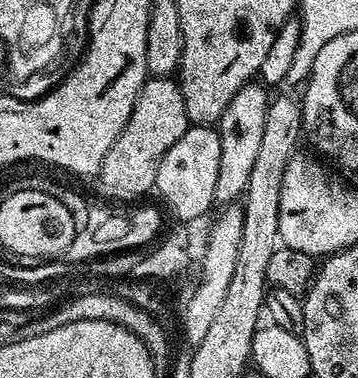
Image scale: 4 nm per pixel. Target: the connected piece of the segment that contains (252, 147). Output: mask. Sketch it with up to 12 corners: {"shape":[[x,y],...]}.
{"shape":[[269,87],[238,88],[218,123],[217,203],[250,184],[266,128]]}

